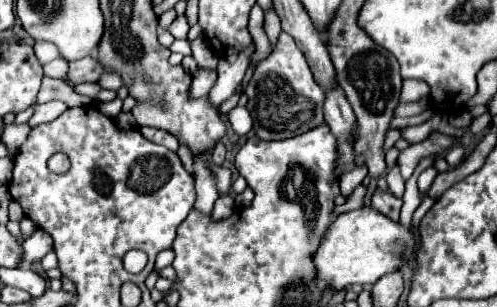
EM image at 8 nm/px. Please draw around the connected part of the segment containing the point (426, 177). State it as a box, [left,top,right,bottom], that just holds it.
[417,168,437,194]

